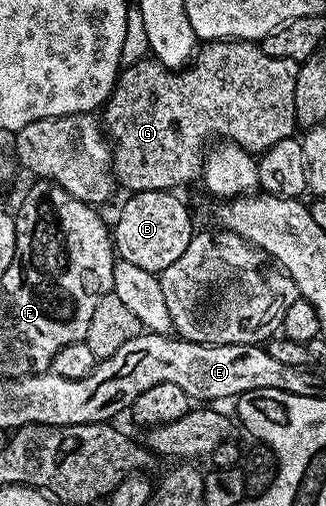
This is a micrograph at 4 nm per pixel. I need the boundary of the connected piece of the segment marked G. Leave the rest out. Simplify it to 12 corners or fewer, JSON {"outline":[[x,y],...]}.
{"outline":[[205,43],[123,65],[100,110],[126,192],[197,183],[215,141],[295,133],[299,63]]}

